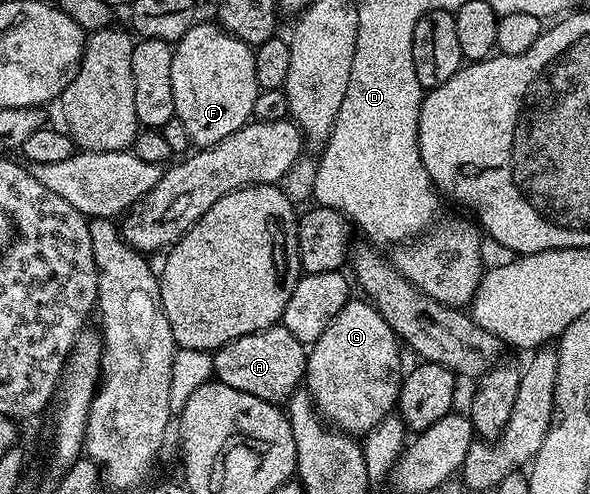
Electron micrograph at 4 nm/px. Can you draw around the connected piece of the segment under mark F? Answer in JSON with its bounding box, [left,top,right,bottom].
[170,21,261,148]

